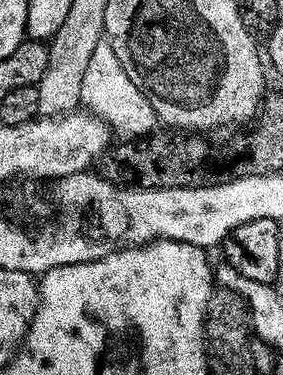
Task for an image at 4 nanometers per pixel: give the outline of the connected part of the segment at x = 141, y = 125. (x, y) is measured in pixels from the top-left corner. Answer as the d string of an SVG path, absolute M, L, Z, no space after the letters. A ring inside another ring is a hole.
M100 43L92 50L92 58L88 58L88 66L84 70L84 86L82 99L85 107L98 116L110 128L111 133L122 138L145 138L155 131L156 117L152 106L144 98L144 94L136 86L132 86L132 78L124 74L124 66L116 62L116 54L112 54L112 46Z

